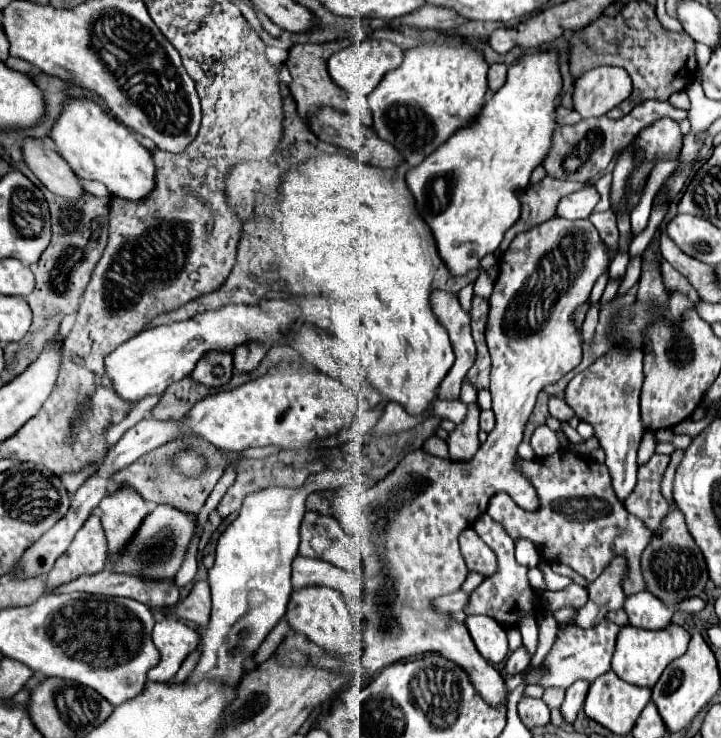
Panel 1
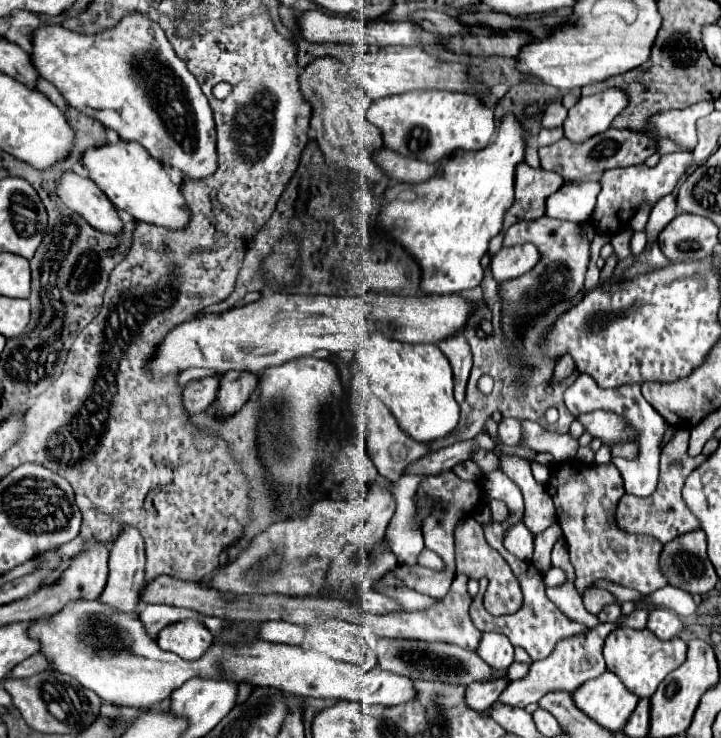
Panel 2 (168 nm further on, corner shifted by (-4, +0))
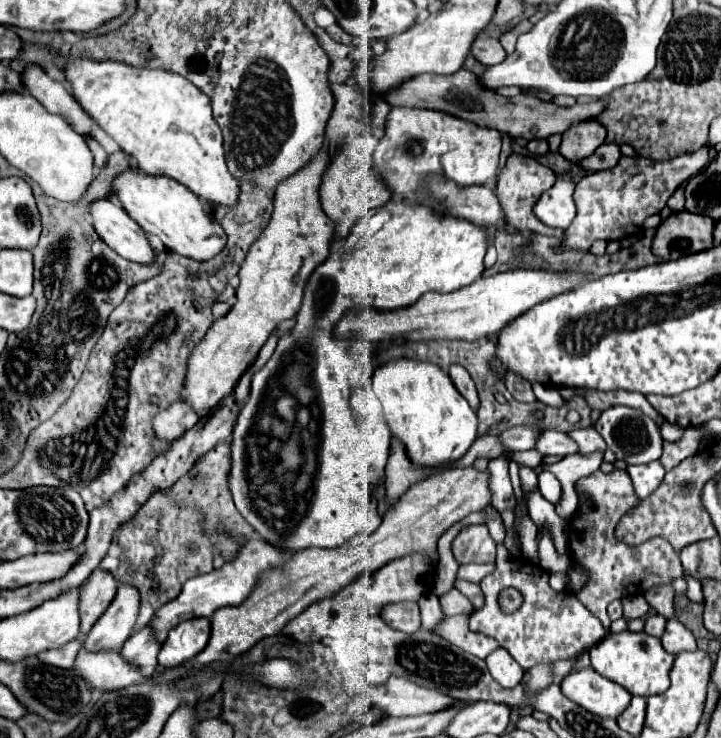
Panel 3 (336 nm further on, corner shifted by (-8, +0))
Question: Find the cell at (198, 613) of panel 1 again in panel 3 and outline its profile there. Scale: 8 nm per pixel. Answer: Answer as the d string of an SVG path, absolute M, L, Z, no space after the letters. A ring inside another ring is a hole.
M147 625L143 631L131 635L125 645L123 645L123 653L121 657L129 663L129 665L135 665L143 677L151 677L157 669L157 653L159 653L159 643L155 641L153 633L151 633L151 627Z

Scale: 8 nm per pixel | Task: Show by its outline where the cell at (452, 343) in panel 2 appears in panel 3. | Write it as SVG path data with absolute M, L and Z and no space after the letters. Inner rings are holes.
M451 365L449 367L449 377L453 381L453 385L457 387L457 391L469 401L469 405L477 411L479 407L479 397L477 397L477 391L475 391L475 385L469 377L469 373L461 367L461 365Z

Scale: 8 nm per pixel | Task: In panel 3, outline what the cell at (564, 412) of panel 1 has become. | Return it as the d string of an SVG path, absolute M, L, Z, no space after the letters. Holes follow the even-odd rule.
M619 405L619 407L611 407L611 409L603 411L599 421L595 423L595 429L601 433L607 447L617 455L617 459L621 459L629 465L649 463L663 455L663 437L659 433L657 423L633 407Z

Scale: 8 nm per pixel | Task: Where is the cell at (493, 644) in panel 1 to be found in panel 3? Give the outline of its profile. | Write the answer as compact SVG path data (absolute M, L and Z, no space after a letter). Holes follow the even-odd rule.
M501 647L491 653L487 659L487 669L491 673L491 677L505 689L513 689L519 685L521 677L523 677L523 669L517 665L517 661L511 661L511 657L507 657L507 651L503 651Z

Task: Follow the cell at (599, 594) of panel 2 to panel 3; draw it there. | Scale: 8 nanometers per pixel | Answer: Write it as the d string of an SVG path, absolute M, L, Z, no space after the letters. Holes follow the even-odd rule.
M643 595L623 597L621 603L623 603L623 617L625 617L627 621L637 619L637 617L643 619L643 617L647 617L647 613L649 613L649 605L647 605L647 601L643 599Z

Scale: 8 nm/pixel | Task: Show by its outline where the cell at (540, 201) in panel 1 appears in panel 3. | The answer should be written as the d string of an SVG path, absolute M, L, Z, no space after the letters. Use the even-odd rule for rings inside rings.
M509 155L505 167L499 173L499 181L497 181L497 199L507 215L507 221L511 227L519 229L519 231L535 231L535 233L543 233L555 239L563 239L563 231L561 229L551 229L543 223L539 223L539 219L533 213L533 207L537 203L537 199L541 197L541 193L545 193L549 187L553 187L555 183L555 173L541 165L537 159L533 159L531 155Z

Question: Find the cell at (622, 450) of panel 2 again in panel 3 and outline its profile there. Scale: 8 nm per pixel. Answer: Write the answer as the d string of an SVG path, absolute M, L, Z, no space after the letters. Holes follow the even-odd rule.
M685 429L685 435L681 441L665 443L663 457L661 457L661 463L665 465L665 469L669 471L669 469L677 467L679 461L683 461L685 457L695 455L695 449L697 449L697 443L701 437L703 437L701 429Z

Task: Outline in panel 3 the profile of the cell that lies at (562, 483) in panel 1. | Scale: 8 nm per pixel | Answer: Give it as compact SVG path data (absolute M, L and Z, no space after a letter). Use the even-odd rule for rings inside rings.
M615 469L609 475L605 475L603 471L595 471L589 477L577 481L577 487L587 491L595 501L593 509L579 505L577 513L571 517L571 559L581 563L589 573L589 581L577 593L577 597L609 631L611 621L607 617L607 605L613 599L645 593L655 585L671 583L673 577L683 575L683 567L679 561L679 553L663 537L647 539L647 543L635 547L629 547L615 537L615 525L619 523L619 519L629 509L641 503L641 499L633 491L633 483L627 471Z

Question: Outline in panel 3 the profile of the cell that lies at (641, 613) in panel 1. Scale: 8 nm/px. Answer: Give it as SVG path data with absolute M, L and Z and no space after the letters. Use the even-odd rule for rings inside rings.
M679 619L667 621L667 629L661 637L661 643L663 649L671 655L677 655L681 651L697 651L697 641L693 633Z

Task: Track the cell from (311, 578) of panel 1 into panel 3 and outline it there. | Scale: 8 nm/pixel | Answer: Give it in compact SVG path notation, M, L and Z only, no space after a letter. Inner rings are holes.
M395 603L383 609L383 621L403 633L415 633L421 629L421 615L417 603Z

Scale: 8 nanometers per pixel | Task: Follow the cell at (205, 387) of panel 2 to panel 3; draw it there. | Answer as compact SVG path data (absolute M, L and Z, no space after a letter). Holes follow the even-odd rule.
M175 401L171 407L153 419L153 431L159 441L173 443L199 421L199 415L185 401Z

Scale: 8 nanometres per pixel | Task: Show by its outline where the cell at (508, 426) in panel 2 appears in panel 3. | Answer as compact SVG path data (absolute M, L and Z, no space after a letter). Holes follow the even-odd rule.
M547 429L547 431L543 431L543 437L539 437L537 451L541 451L543 455L567 457L567 455L579 453L579 447L577 447L577 443L567 433Z

